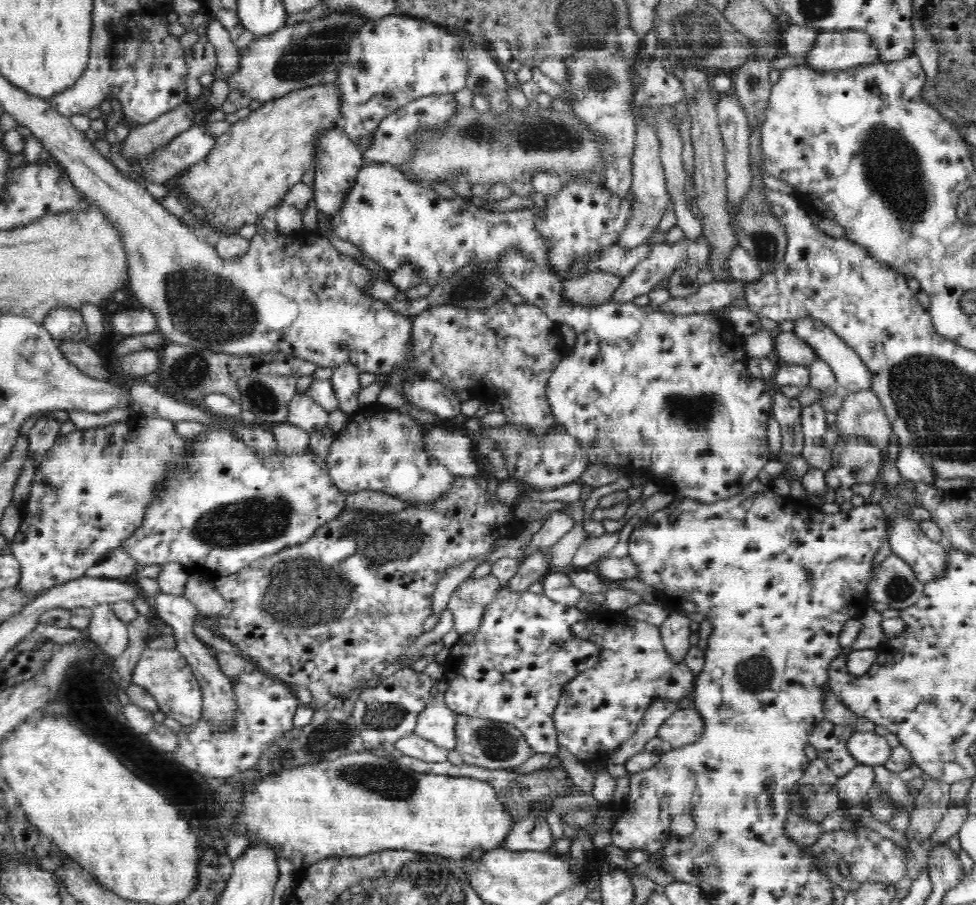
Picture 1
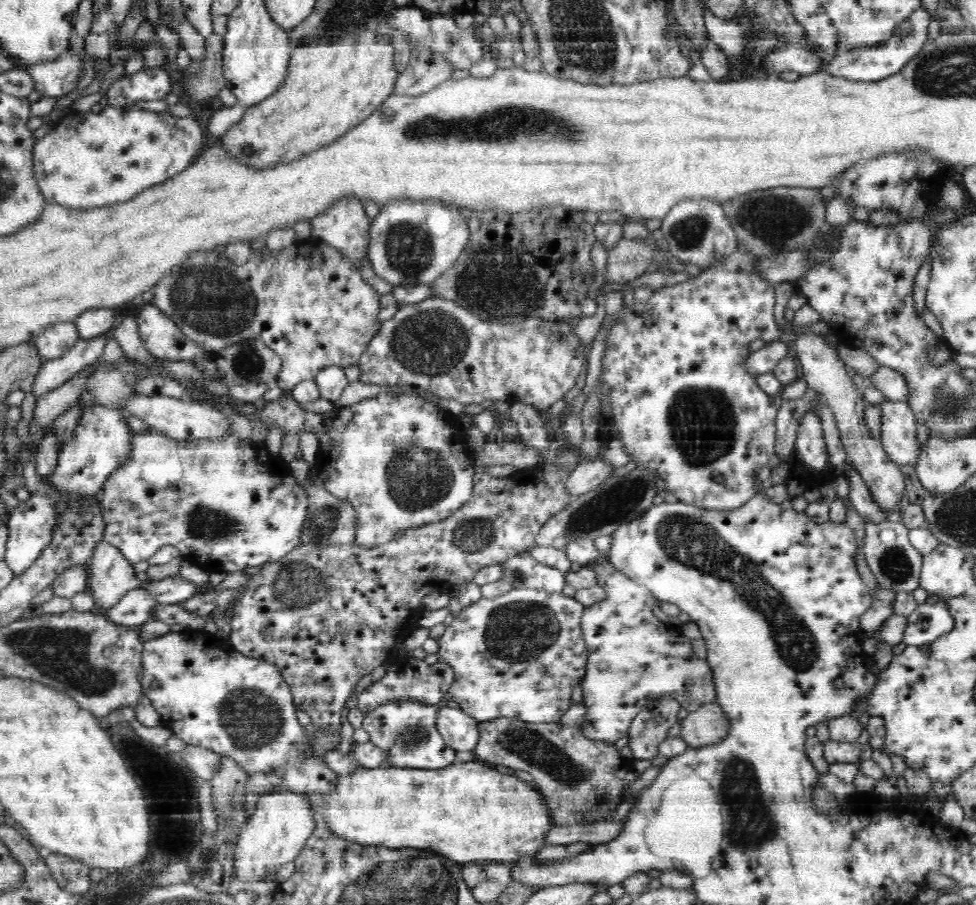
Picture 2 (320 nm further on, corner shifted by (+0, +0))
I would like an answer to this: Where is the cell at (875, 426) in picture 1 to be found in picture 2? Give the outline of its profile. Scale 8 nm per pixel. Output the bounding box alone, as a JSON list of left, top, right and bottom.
[879,399,923,466]

